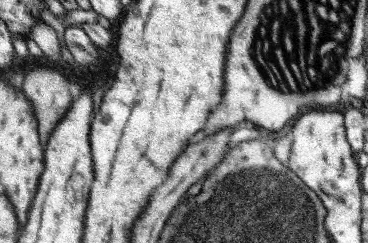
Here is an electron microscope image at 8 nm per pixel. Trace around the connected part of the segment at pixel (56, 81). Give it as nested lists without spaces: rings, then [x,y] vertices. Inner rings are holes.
[[[40,63],[24,77],[22,92],[37,118],[43,148],[53,128],[69,113],[75,88],[57,68]]]

